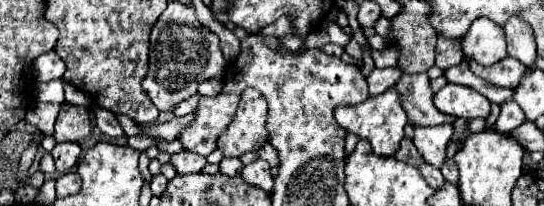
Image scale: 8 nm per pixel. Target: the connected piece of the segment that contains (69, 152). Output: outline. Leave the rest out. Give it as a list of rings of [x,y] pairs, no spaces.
[[[59,142],[55,144],[53,148],[53,158],[55,158],[55,164],[57,164],[57,172],[67,172],[69,168],[73,168],[79,160],[79,154],[81,154],[81,146],[77,142]]]

